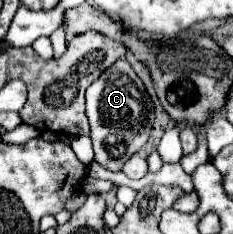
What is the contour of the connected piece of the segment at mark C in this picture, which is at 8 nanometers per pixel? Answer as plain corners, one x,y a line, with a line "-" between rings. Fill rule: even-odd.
119,58
87,88
87,118
95,146
95,162
111,172
121,172
123,164
143,148
153,124
153,102
145,92
141,78
125,58

